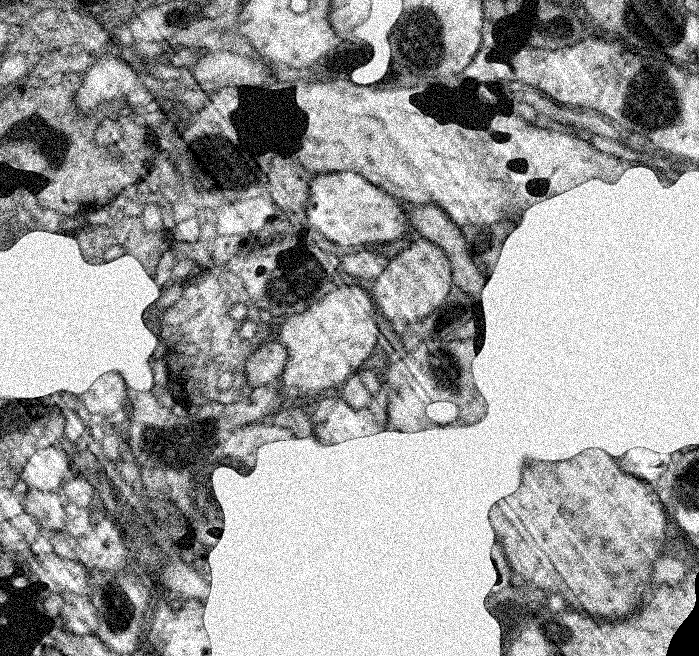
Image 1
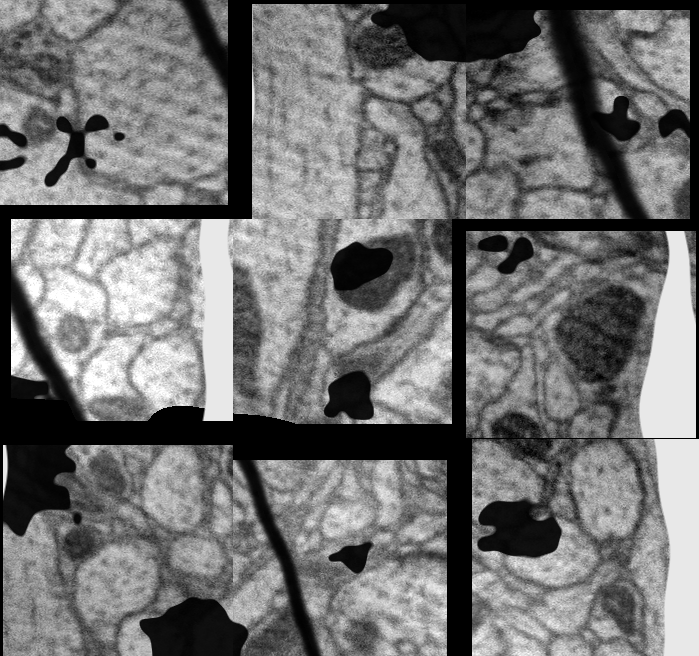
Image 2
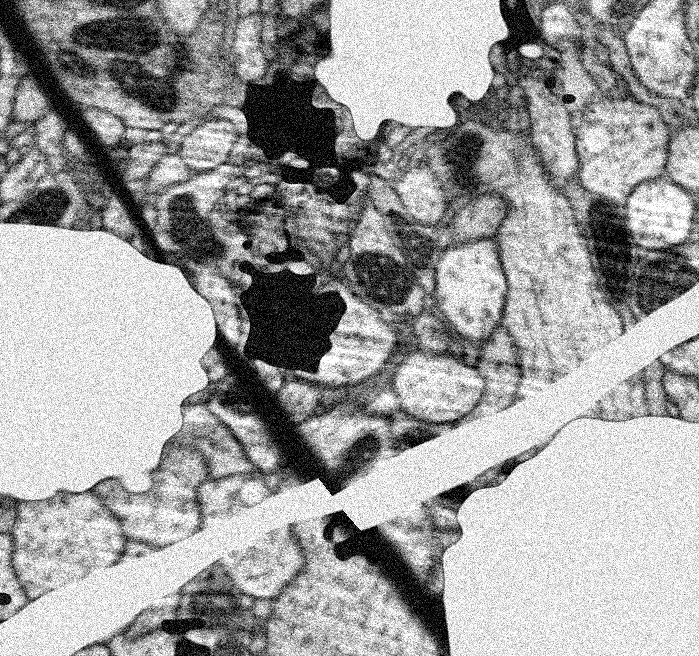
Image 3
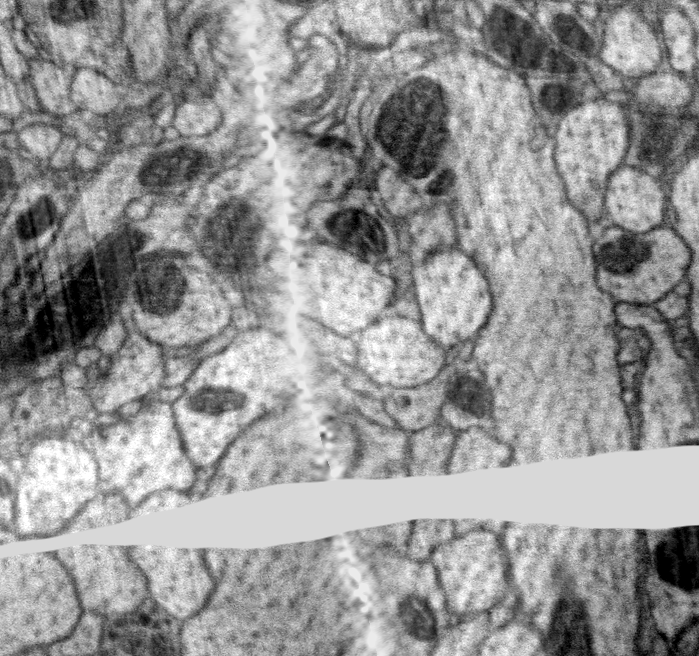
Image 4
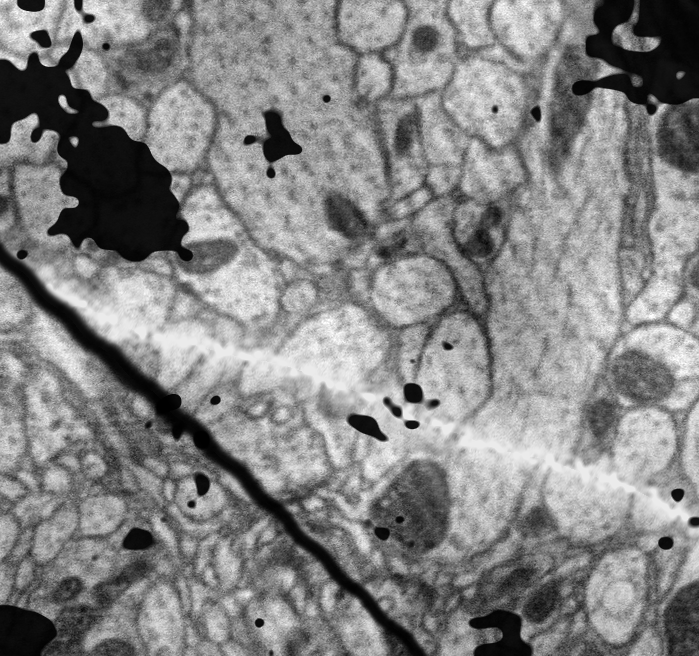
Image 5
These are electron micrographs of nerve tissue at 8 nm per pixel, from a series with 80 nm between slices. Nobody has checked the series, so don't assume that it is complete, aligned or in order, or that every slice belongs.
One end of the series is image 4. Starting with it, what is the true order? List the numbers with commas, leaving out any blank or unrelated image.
4, 2, 5, 1, 3

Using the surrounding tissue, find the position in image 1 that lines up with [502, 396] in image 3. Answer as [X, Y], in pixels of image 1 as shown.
[450, 223]

